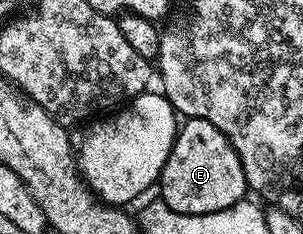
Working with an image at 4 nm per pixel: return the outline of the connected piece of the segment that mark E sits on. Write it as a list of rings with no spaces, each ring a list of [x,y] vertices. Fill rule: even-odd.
[[[184,118],[179,123],[176,139],[166,154],[166,164],[160,173],[159,197],[174,212],[205,214],[230,208],[230,204],[245,201],[249,193],[248,181],[238,160],[238,152],[230,140],[210,120]]]

